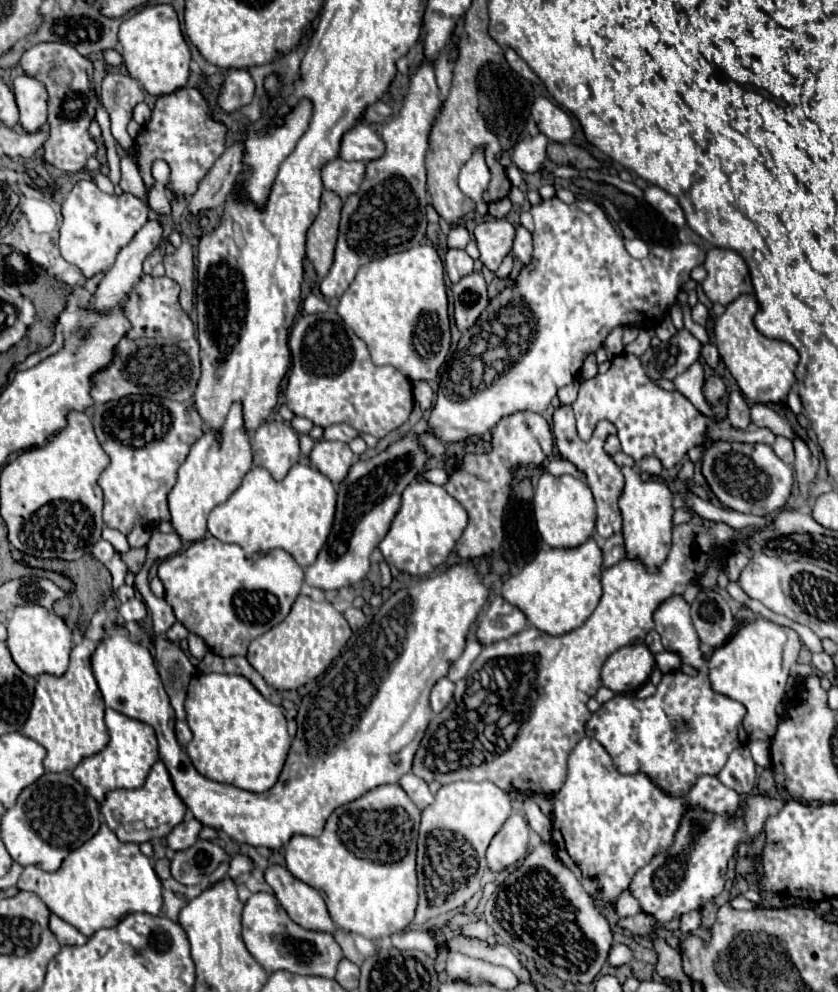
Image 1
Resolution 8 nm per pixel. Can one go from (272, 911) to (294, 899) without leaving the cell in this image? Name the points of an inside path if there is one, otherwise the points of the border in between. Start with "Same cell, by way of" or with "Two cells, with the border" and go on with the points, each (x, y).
Two cells, with the border (273, 893), (282, 905), (282, 908), (286, 910), (288, 916), (296, 924), (313, 931), (333, 933)

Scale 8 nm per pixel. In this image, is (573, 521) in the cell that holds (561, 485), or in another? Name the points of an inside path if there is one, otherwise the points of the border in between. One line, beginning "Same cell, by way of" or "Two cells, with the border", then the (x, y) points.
Same cell, by way of (563, 505)

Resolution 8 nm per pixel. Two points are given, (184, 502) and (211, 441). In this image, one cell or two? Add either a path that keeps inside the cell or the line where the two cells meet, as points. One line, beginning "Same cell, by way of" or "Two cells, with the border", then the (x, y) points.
Same cell, by way of (198, 474), (196, 455)

